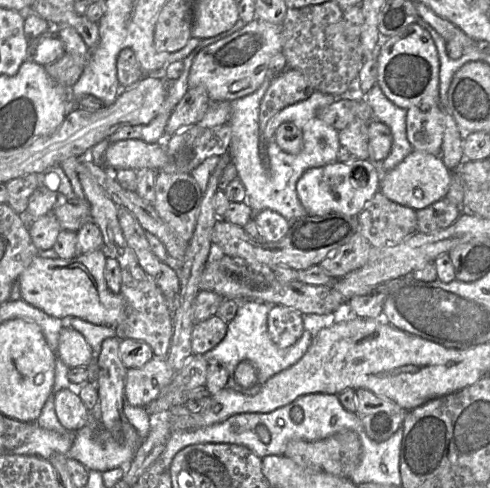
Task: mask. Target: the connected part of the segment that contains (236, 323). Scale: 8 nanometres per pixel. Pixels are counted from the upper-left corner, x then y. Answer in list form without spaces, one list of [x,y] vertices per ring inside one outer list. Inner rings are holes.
[[[253,300],[239,301],[238,311],[228,323],[225,338],[212,350],[203,354],[207,362],[218,360],[225,365],[229,374],[227,388],[249,396],[256,395],[268,379],[298,362],[312,344],[314,335],[309,330],[304,330],[300,339],[293,345],[286,348],[276,345],[268,333],[269,310],[270,305],[266,303]],[[243,360],[252,362],[257,370],[257,383],[251,387],[242,387],[235,380],[235,369]]]

